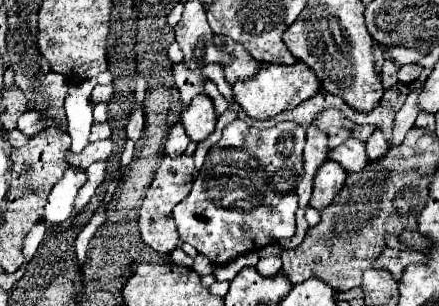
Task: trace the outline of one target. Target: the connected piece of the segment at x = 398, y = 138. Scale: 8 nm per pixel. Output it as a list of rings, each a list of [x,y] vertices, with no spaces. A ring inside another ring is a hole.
[[[413,89],[413,91],[407,95],[405,105],[397,111],[397,115],[395,115],[395,127],[393,127],[393,135],[391,135],[391,139],[389,139],[389,145],[401,145],[403,139],[405,139],[405,135],[407,135],[407,131],[413,127],[415,117],[417,117],[417,113],[419,113],[419,109],[415,107],[417,95],[419,95],[419,89]]]

